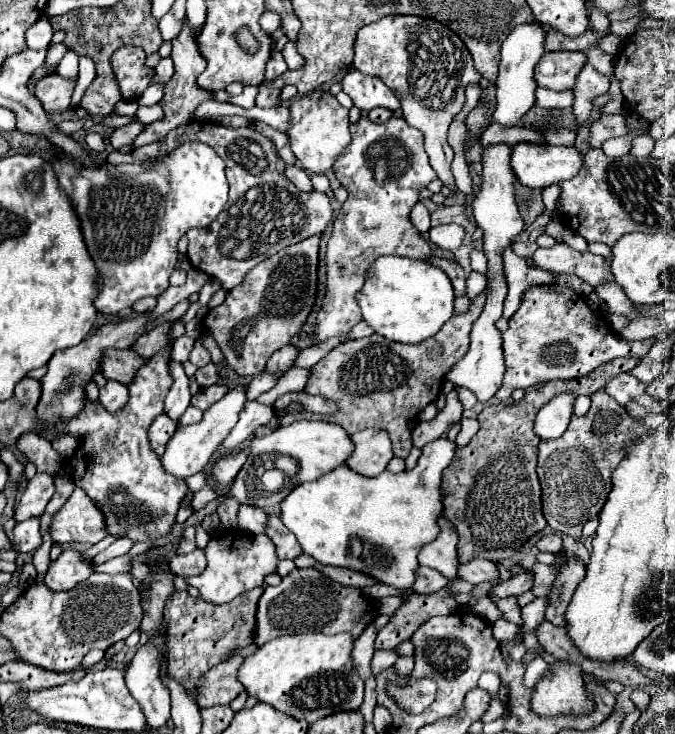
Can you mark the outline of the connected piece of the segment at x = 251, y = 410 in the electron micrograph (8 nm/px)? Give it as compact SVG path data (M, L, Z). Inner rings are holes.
M245 403L243 407L243 415L241 419L237 421L237 425L231 429L229 437L225 439L225 447L231 447L231 451L239 449L241 443L249 441L253 431L261 425L265 425L271 417L275 415L275 411L269 407L269 405L263 405L263 403Z

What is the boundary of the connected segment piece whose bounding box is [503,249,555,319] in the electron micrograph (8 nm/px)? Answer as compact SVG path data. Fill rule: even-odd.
M513 249L503 251L503 267L505 267L505 273L507 273L507 285L509 285L505 305L503 305L503 317L505 319L509 319L519 309L521 293L527 287L555 283L553 273L539 271L537 267L531 267L531 265L523 263L523 259L513 253Z

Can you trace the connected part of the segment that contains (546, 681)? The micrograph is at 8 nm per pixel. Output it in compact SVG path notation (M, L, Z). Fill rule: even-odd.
M557 659L555 663L549 665L549 669L545 671L545 677L541 677L535 685L535 693L531 697L531 711L541 715L541 717L557 717L557 715L589 715L595 709L593 699L587 693L585 687L585 679L583 679L583 669L577 663L565 661L565 659Z

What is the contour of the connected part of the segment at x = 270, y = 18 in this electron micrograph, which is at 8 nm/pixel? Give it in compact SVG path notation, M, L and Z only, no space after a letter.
M265 11L263 13L263 17L261 17L261 27L271 35L277 27L281 25L281 21L279 21L279 15L277 13L273 13L273 11Z

